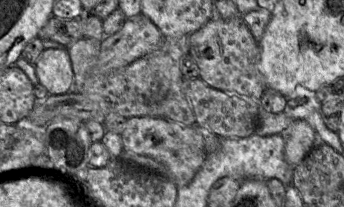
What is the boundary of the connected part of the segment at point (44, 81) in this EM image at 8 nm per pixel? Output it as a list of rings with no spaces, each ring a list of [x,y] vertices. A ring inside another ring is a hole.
[[[44,49],[34,66],[39,83],[49,95],[73,90],[74,74],[67,49]]]

